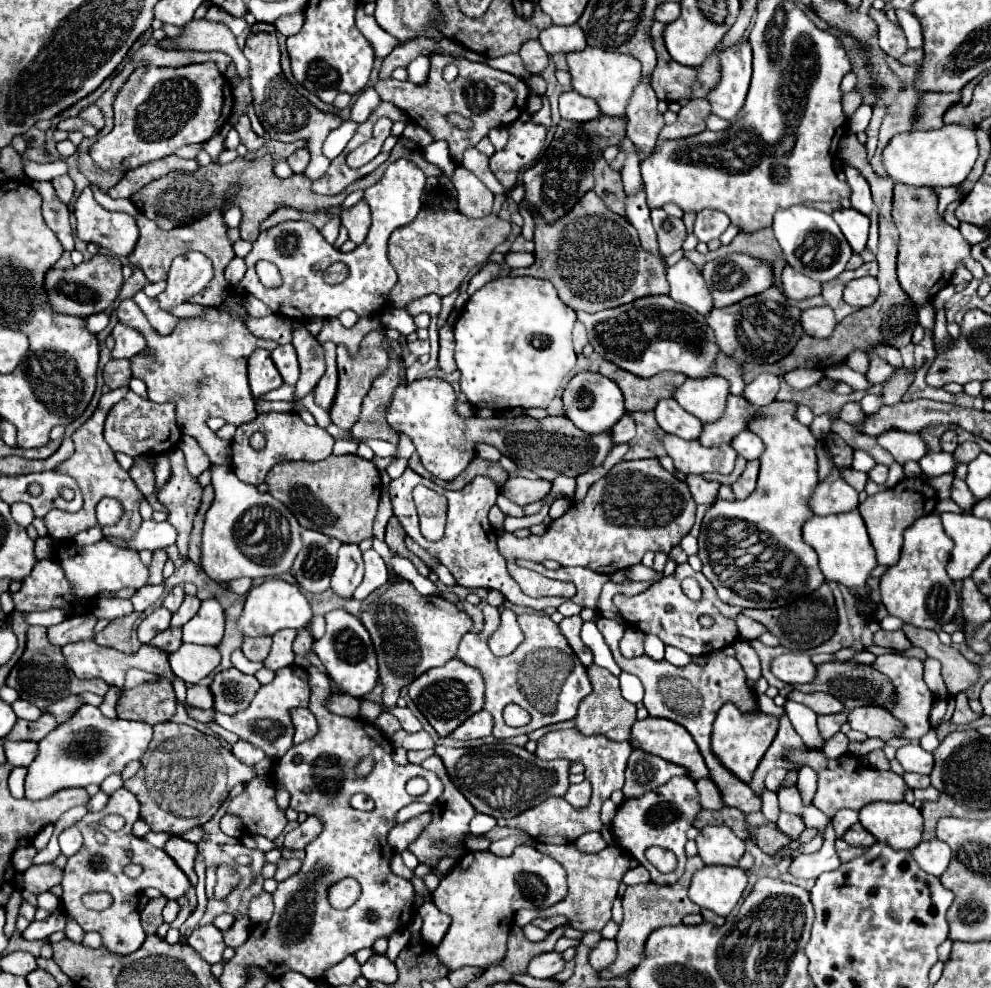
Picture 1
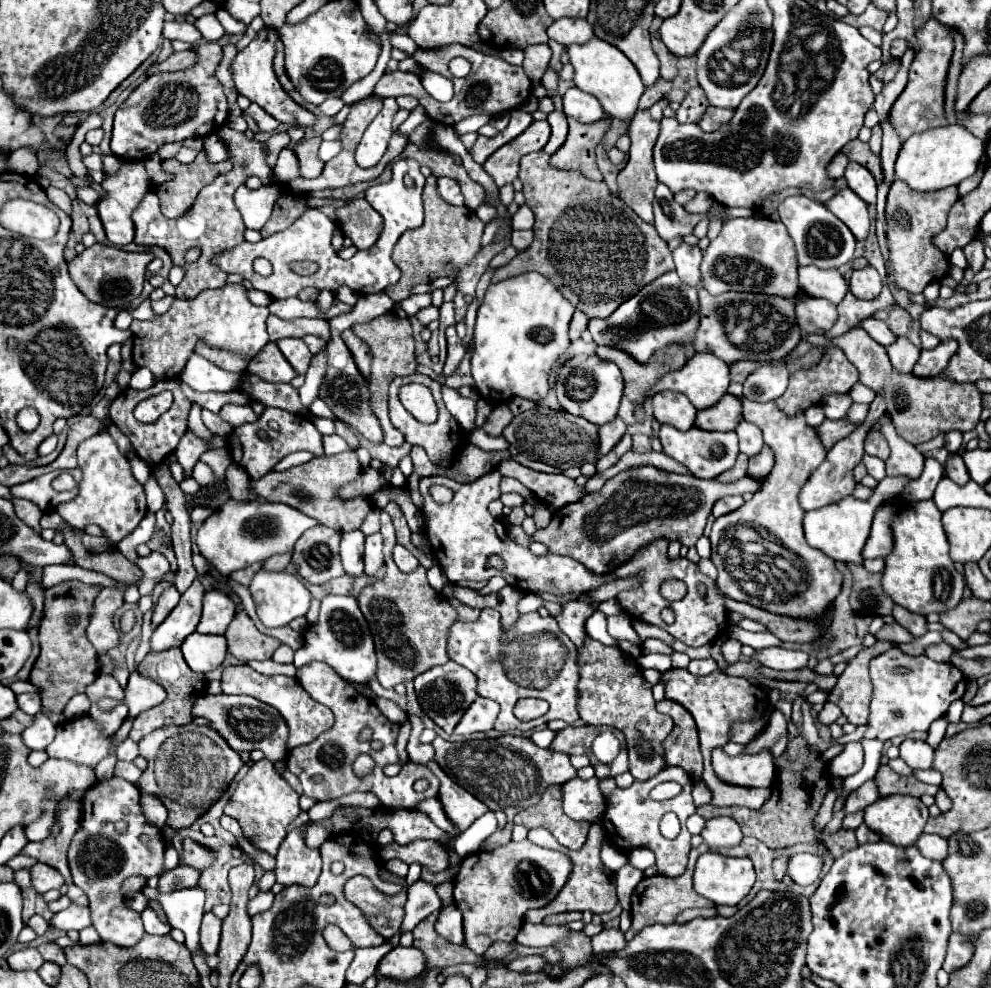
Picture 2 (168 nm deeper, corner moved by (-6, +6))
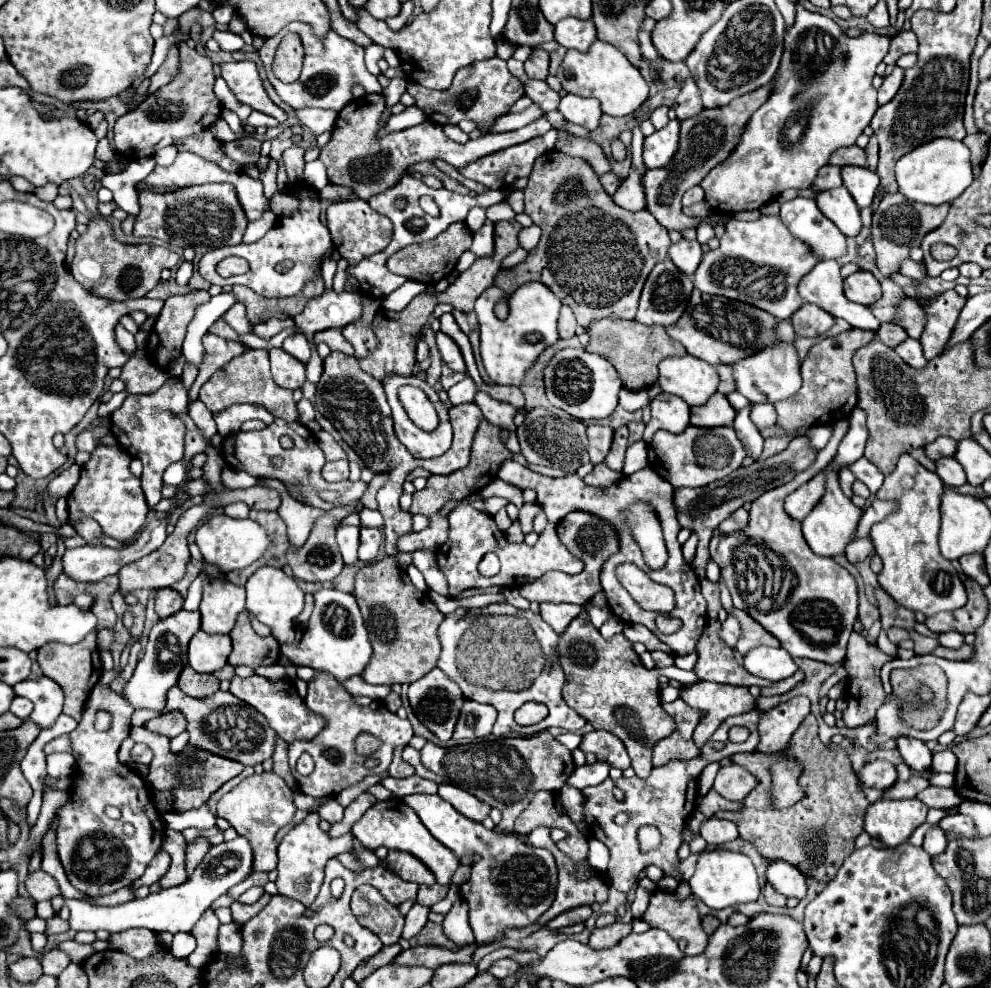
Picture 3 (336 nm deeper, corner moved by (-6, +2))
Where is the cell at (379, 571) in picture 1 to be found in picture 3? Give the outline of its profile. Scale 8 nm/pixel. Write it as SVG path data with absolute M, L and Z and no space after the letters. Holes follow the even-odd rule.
M362 528L360 532L360 548L358 548L358 556L364 564L372 562L378 554L382 542L382 532L378 528Z

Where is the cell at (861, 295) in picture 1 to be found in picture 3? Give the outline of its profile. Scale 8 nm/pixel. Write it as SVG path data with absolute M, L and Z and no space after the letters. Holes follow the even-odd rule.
M858 270L856 274L850 274L844 280L844 294L852 302L862 306L870 306L882 296L880 282L874 278L872 272L866 272L866 270Z

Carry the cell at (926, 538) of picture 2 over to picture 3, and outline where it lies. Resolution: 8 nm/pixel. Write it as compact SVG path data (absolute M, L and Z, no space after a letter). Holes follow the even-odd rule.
M902 454L896 470L884 478L882 488L876 492L878 500L898 502L898 510L874 524L870 530L870 540L876 548L876 554L884 562L884 568L878 574L880 586L900 606L924 612L926 616L938 614L942 610L962 608L968 600L956 568L940 554L938 548L942 492L942 480L934 472L928 472L912 456Z

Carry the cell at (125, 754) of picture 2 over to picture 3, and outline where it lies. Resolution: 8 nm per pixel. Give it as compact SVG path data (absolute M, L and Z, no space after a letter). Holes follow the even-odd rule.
M68 734L50 740L50 742L46 744L44 752L46 752L46 754L54 754L54 752L72 752L72 746L70 746L70 738L68 738Z

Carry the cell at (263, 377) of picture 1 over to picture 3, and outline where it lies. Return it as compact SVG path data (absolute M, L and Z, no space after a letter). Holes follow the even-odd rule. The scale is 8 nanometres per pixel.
M282 348L270 350L270 364L272 364L274 382L278 386L296 390L296 388L302 388L302 384L306 382L306 374L304 374L306 366L294 356L290 356L288 352L284 352Z

